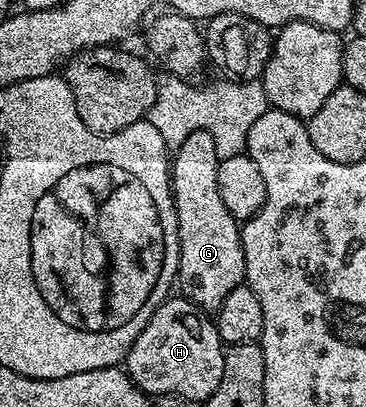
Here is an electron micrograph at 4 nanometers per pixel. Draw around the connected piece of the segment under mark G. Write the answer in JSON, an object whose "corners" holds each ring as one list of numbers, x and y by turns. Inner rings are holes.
{"corners":[[197,130,185,138,185,142,174,153,171,166,171,194,175,197,175,213,179,223,179,275,177,288,182,295,192,300,200,310,211,314,225,302,225,297,234,288,244,283,247,275,243,238,240,225,225,210,225,202,221,202,221,194,217,190,217,166,219,157,215,155,213,134,205,130]]}

